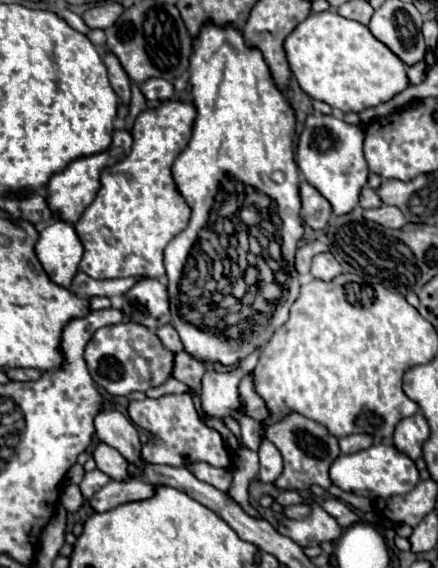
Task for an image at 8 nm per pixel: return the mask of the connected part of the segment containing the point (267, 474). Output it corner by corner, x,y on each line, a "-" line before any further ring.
265,438
257,454
259,454
259,480
273,484
281,476
281,462
283,462
281,452
275,448
275,444
271,444

